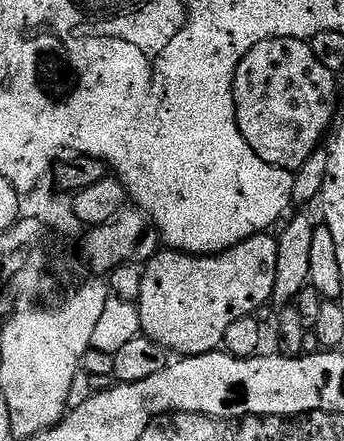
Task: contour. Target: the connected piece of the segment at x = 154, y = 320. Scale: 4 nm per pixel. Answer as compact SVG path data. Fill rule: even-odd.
M268 232L255 234L254 237L239 242L225 254L211 256L193 256L165 249L143 263L142 273L142 292L138 307L143 337L154 340L165 351L173 355L176 353L176 356L193 358L199 354L211 354L223 347L230 324L253 317L257 313L255 310L272 302L274 276L278 273L278 241Z

